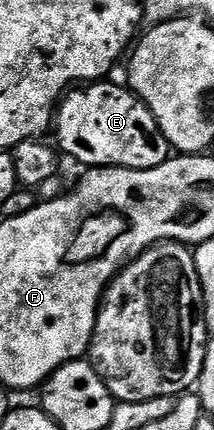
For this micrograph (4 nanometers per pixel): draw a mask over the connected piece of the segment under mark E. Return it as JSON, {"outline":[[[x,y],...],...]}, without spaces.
{"outline":[[[110,79],[67,92],[56,110],[56,129],[57,125],[57,148],[83,167],[148,169],[160,167],[172,156],[168,139],[148,106],[125,84],[113,85]]]}

